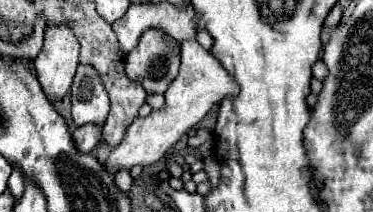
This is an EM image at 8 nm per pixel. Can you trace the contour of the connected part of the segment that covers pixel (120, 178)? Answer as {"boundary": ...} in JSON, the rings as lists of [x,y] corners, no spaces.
{"boundary":[[[119,169],[113,177],[115,177],[115,183],[119,185],[119,189],[121,189],[121,191],[129,191],[129,189],[131,189],[133,179],[131,179],[131,175],[129,175],[129,171],[127,171],[127,169]]]}

